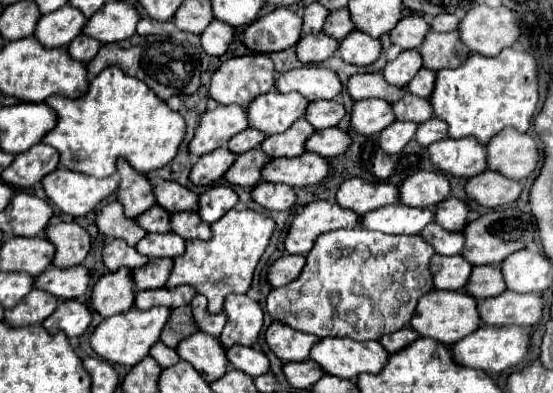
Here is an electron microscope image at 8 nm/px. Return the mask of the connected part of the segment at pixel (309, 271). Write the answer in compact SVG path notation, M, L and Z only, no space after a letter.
M363 228L351 230L335 230L321 234L311 252L305 254L305 266L301 274L281 286L273 288L267 296L267 312L273 320L285 322L293 330L315 334L317 338L327 336L347 336L351 340L379 340L385 334L397 332L409 324L417 300L433 288L433 280L429 274L429 258L433 256L433 248L421 238L415 236L389 236L383 232L369 232Z

